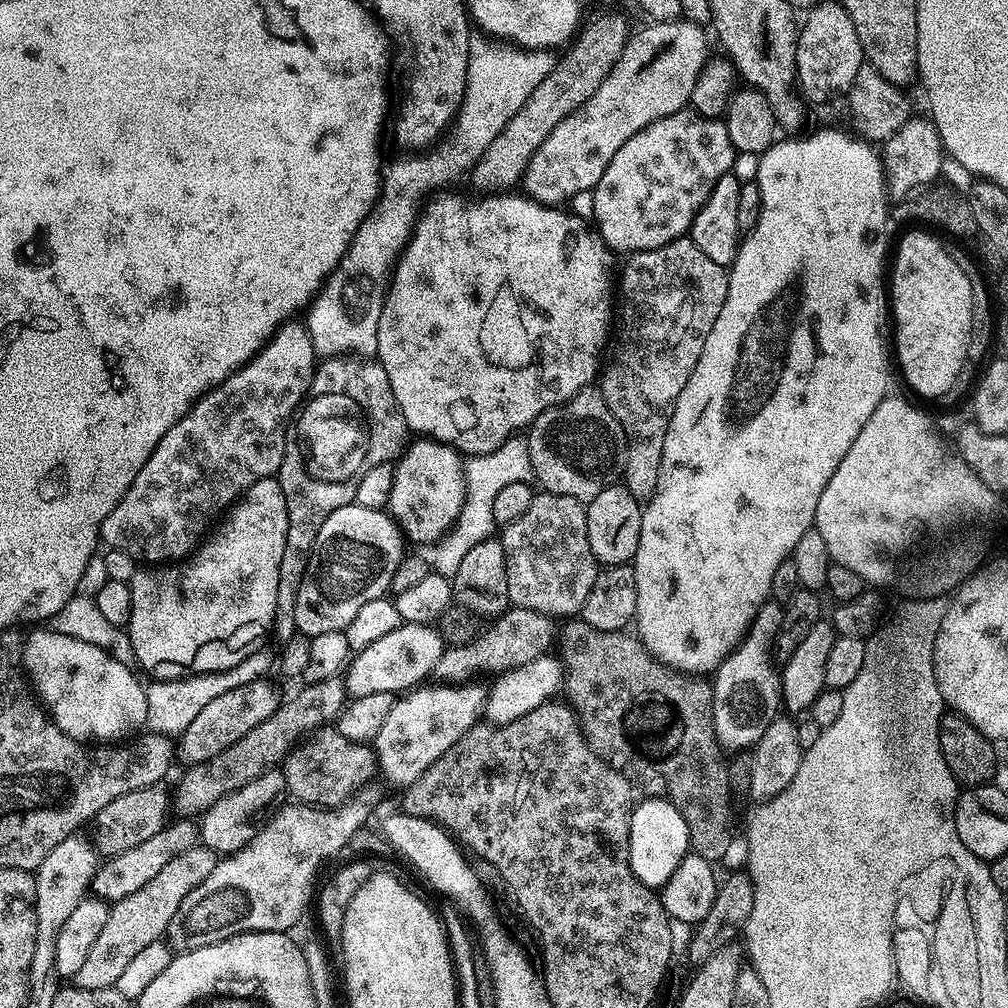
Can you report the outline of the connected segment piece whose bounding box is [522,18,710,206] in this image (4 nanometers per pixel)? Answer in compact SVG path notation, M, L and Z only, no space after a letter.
M685 18L673 20L671 23L649 23L649 28L644 28L641 32L633 31L628 40L624 43L622 54L618 62L614 62L614 70L606 74L602 86L586 98L586 102L578 110L574 110L538 146L538 150L530 158L528 168L524 171L522 188L531 199L540 204L549 206L564 206L567 200L572 200L575 196L591 193L595 188L598 178L610 166L610 158L618 154L618 149L638 134L650 122L658 118L666 118L675 112L685 111L686 105L692 99L694 82L698 82L700 71L710 59L708 53L708 40L704 37L705 29L694 21Z

